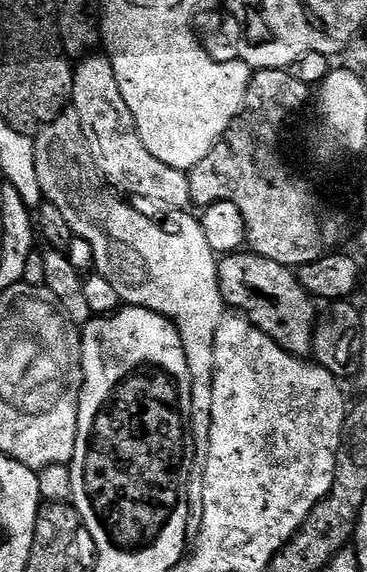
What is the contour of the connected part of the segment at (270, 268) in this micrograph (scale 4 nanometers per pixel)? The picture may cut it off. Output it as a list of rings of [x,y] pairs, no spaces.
[[[237,252],[221,257],[216,272],[225,307],[239,312],[266,332],[266,336],[270,336],[270,340],[279,344],[286,353],[311,355],[312,330],[316,326],[318,311],[312,307],[312,295],[302,288],[299,277],[289,267],[251,252]]]

